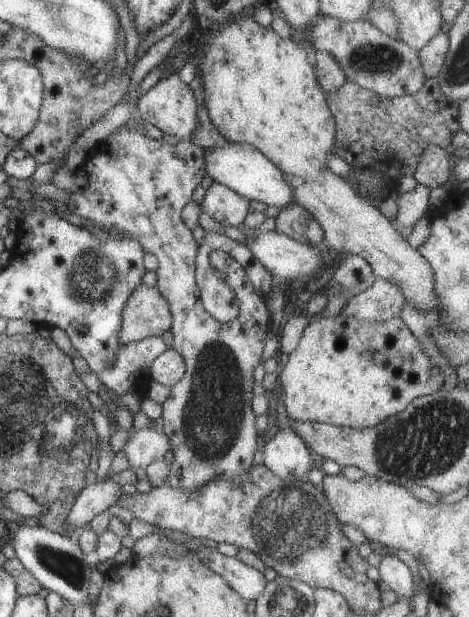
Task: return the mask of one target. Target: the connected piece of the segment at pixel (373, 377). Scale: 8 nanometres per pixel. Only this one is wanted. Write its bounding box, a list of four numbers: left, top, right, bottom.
[279,314,442,429]

